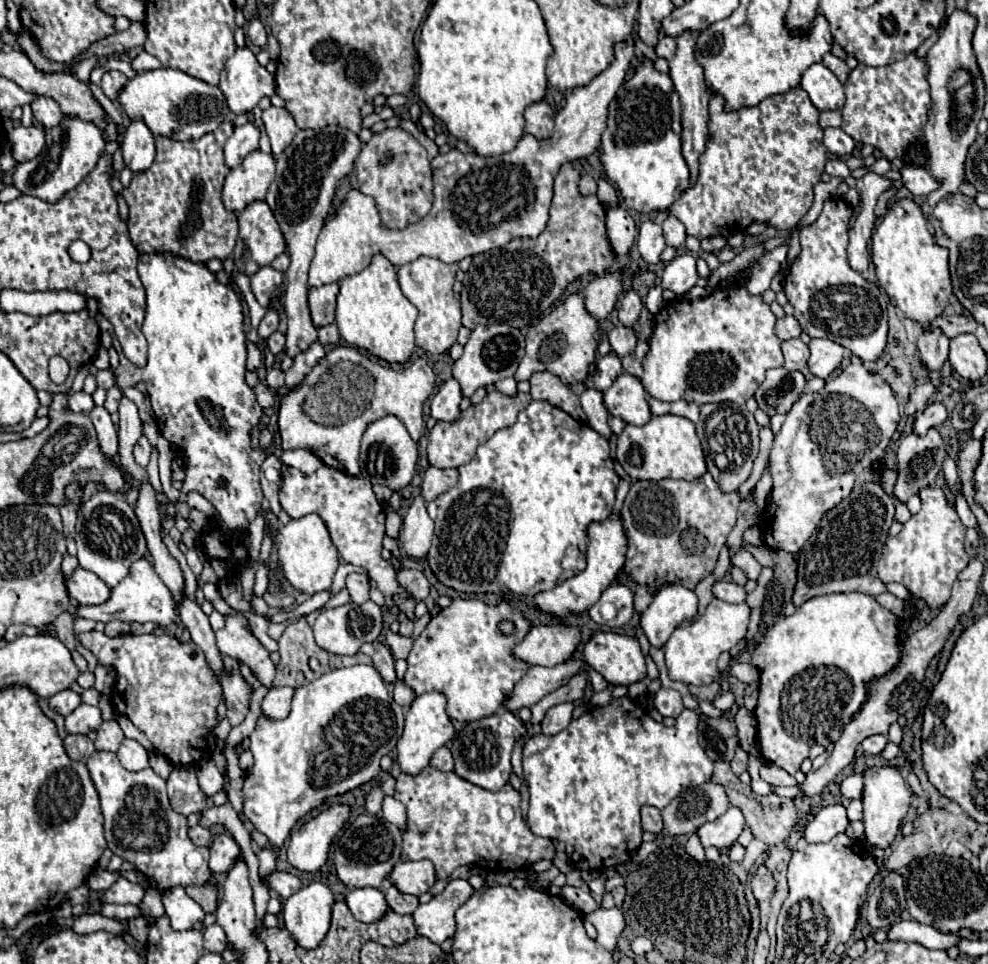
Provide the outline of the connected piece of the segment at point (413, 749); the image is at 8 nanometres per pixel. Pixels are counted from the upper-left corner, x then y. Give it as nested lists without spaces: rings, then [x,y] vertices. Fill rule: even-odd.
[[[425,692],[425,694],[417,696],[415,702],[411,704],[409,714],[405,718],[403,736],[397,742],[397,762],[405,774],[417,776],[417,772],[421,772],[423,768],[429,766],[433,752],[453,738],[455,728],[453,728],[451,718],[445,712],[445,704],[447,702],[441,692]]]

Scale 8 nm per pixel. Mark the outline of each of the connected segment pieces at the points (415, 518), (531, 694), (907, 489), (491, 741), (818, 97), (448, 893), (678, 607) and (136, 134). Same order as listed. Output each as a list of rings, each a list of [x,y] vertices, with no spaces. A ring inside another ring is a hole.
[[[421,496],[413,500],[405,518],[403,518],[403,534],[401,546],[413,560],[423,560],[431,548],[433,540],[433,520],[427,514],[427,504]]]
[[[569,660],[569,662],[563,662],[563,664],[553,666],[553,668],[531,666],[527,670],[527,674],[515,684],[513,692],[503,700],[503,708],[509,712],[517,712],[523,706],[531,708],[543,696],[547,696],[553,690],[557,690],[559,686],[567,684],[569,678],[573,674],[577,674],[581,668],[589,670],[589,666],[585,662],[579,662],[579,660]]]
[[[931,428],[925,436],[917,436],[915,432],[911,432],[913,436],[905,436],[899,440],[899,448],[897,448],[897,482],[893,486],[893,496],[901,502],[907,504],[907,500],[913,494],[919,494],[921,488],[933,486],[939,470],[941,470],[941,462],[945,460],[947,452],[945,452],[945,442],[939,436],[939,432],[935,428]]]
[[[485,716],[481,720],[469,722],[457,736],[451,740],[451,754],[455,760],[455,774],[469,780],[471,784],[485,790],[499,790],[507,784],[511,774],[511,752],[515,746],[515,738],[499,736],[501,716]]]
[[[811,64],[805,74],[801,76],[801,88],[809,94],[813,106],[817,110],[841,110],[845,104],[845,92],[843,92],[843,84],[835,78],[835,74],[823,66],[823,64]]]
[[[451,880],[447,888],[433,896],[431,902],[419,904],[413,912],[417,934],[429,938],[435,944],[443,944],[455,934],[455,912],[473,896],[473,888],[467,880]]]
[[[671,584],[661,588],[661,592],[655,594],[653,604],[641,614],[639,628],[645,632],[647,640],[655,648],[663,648],[669,636],[689,618],[695,618],[697,614],[697,596],[695,592]]]
[[[133,120],[127,126],[121,152],[123,152],[125,166],[133,174],[145,172],[153,164],[153,158],[155,158],[155,138],[153,138],[149,128],[141,120]]]

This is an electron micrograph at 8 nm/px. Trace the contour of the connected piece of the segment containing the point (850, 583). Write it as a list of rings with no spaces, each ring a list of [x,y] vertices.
[[[877,480],[857,482],[851,494],[823,516],[819,530],[801,548],[793,604],[801,606],[805,600],[825,594],[861,592],[877,596],[885,592],[885,584],[877,578],[875,562],[887,540],[893,514],[893,500],[885,494]]]

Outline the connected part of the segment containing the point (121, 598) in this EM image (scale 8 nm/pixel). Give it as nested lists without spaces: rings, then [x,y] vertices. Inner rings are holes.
[[[141,558],[131,564],[129,574],[115,586],[111,588],[111,596],[107,602],[97,604],[97,606],[79,606],[73,614],[73,620],[77,618],[87,618],[95,622],[111,622],[111,620],[123,620],[123,622],[155,622],[155,624],[171,624],[175,620],[175,602],[171,598],[171,592],[165,588],[165,584],[159,580],[155,574],[153,566],[149,560]]]

